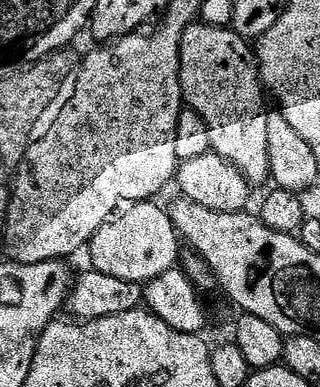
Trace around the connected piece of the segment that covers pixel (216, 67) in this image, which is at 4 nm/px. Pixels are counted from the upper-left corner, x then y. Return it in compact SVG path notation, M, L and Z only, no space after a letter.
M203 23L189 24L181 43L181 94L184 103L207 122L211 146L218 156L234 164L257 186L270 179L267 118L267 92L257 69L257 57L250 41L233 31Z

